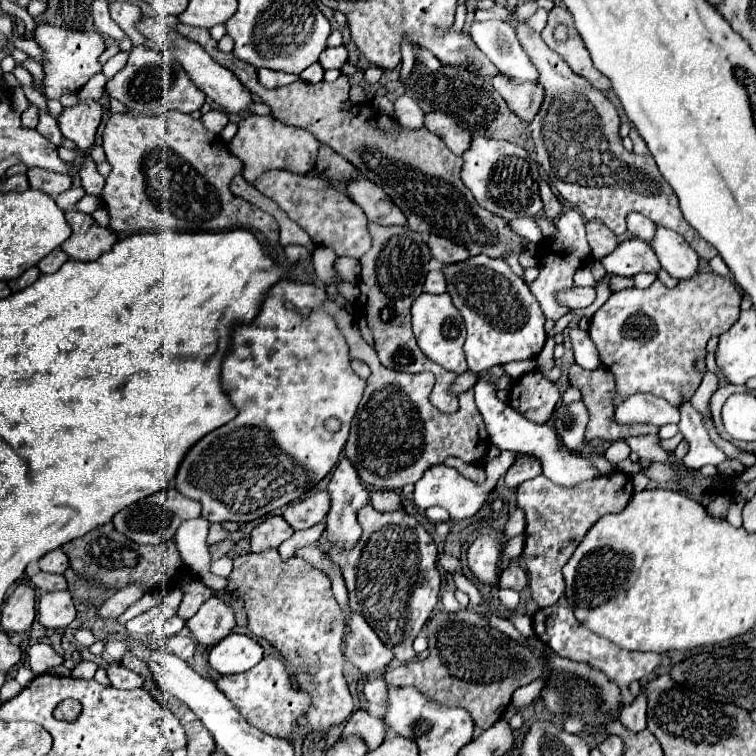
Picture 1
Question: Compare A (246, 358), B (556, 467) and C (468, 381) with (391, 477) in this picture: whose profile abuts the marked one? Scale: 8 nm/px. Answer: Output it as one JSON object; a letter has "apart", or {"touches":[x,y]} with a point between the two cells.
{"A":{"touches":[337,328]},"B":{"touches":[481,415]},"C":{"touches":[465,391]}}

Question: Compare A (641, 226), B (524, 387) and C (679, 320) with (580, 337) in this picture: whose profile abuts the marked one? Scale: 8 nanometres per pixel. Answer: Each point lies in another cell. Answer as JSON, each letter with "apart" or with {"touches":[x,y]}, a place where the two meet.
{"A":"apart","B":"apart","C":{"touches":[595,348]}}

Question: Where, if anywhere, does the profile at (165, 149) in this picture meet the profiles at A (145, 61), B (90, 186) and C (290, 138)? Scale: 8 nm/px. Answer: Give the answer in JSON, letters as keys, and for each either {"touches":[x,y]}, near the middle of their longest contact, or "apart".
{"A":{"touches":[160,112]},"B":{"touches":[103,189]},"C":{"touches":[236,156]}}

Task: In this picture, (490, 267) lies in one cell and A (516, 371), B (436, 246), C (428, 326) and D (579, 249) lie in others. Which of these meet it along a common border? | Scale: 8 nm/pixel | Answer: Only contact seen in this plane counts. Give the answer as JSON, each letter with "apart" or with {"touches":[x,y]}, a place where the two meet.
{"A":{"touches":[517,360]},"B":{"touches":[454,262]},"C":{"touches":[464,327]},"D":{"touches":[537,301]}}

